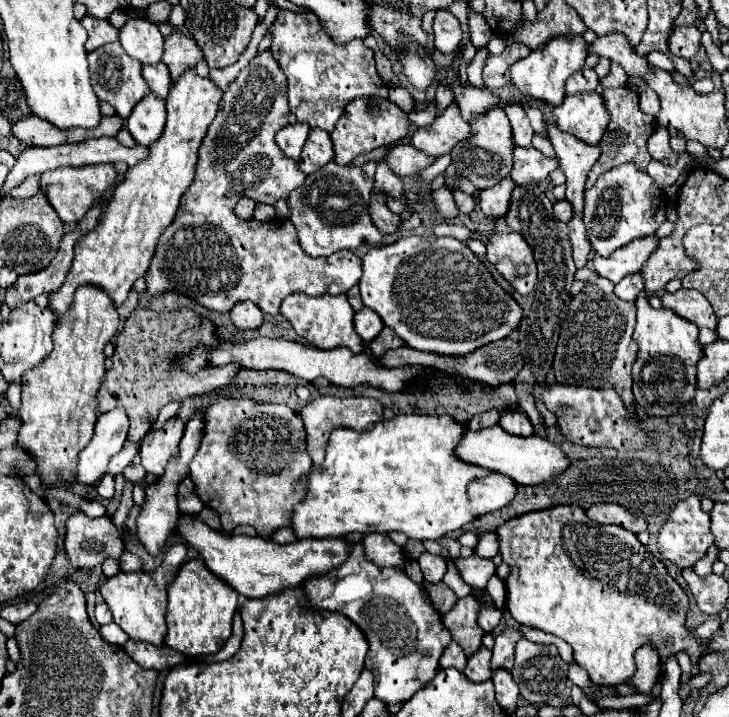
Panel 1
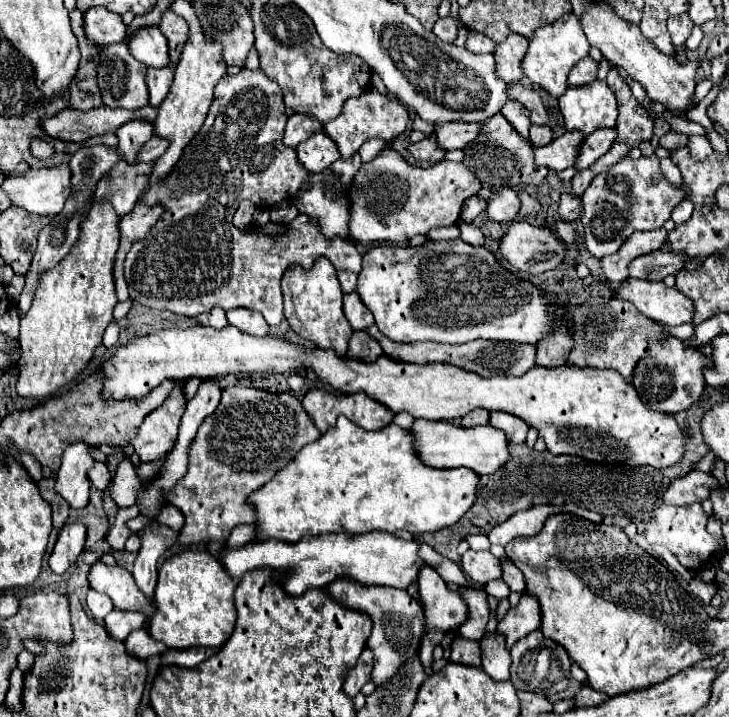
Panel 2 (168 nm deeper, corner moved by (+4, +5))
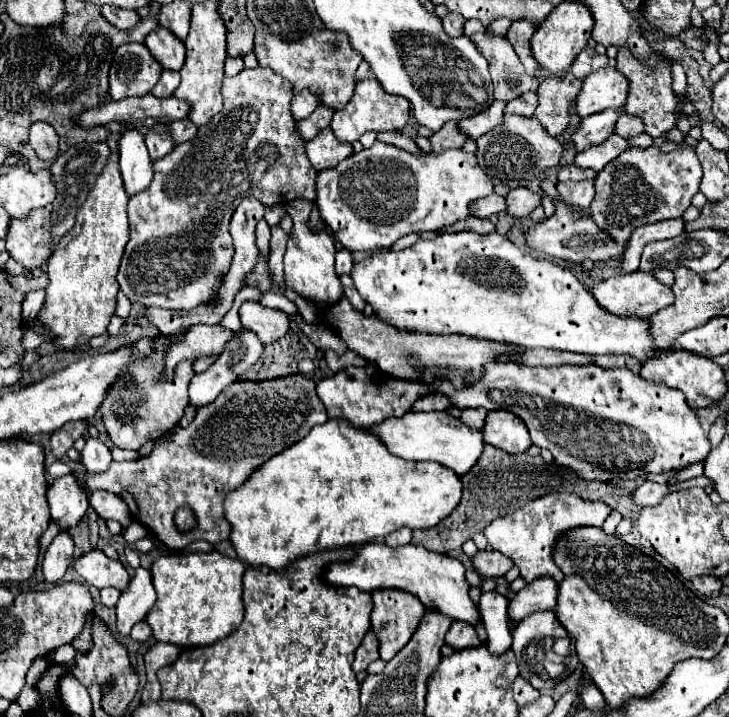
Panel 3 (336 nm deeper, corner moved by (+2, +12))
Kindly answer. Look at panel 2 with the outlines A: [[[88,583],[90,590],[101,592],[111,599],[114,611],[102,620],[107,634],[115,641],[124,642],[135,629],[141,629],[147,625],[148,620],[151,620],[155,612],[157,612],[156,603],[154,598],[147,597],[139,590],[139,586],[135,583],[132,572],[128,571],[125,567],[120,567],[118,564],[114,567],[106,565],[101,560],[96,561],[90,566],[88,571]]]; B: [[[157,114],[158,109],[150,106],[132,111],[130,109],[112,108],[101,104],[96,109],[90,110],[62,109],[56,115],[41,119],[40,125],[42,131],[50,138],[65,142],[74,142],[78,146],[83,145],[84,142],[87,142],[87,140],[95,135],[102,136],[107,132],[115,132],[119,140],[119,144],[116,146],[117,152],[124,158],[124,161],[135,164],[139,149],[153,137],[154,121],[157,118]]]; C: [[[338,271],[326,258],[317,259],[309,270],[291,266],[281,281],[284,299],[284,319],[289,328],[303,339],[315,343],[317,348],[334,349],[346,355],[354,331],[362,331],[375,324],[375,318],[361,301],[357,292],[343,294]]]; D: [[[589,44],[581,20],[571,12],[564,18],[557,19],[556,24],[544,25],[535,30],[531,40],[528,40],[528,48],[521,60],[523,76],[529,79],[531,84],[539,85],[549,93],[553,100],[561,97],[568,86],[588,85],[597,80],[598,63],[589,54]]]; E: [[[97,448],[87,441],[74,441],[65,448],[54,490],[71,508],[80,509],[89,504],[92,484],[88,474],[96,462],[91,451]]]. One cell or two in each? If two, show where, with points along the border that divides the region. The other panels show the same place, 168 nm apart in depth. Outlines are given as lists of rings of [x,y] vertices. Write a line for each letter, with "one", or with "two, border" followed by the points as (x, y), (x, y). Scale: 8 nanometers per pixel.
A: two, border (114, 610), (134, 610), (140, 612), (148, 619)
B: two, border (153, 122), (147, 121), (144, 118), (129, 120), (115, 132)
C: two, border (344, 294), (341, 302), (343, 314), (354, 330)
D: two, border (587, 56), (581, 58), (570, 69), (567, 76), (568, 85)
E: one

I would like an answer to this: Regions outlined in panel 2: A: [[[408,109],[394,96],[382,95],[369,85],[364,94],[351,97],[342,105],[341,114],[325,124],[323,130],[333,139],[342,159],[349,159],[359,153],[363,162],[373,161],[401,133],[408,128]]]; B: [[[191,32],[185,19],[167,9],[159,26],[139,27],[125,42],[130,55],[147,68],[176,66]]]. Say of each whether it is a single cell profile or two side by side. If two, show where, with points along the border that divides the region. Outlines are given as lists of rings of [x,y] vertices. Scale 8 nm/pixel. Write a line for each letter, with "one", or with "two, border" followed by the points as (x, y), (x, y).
A: two, border (388, 144), (380, 138), (370, 138), (358, 152)
B: two, border (159, 26), (160, 32), (167, 41), (167, 56), (170, 64)

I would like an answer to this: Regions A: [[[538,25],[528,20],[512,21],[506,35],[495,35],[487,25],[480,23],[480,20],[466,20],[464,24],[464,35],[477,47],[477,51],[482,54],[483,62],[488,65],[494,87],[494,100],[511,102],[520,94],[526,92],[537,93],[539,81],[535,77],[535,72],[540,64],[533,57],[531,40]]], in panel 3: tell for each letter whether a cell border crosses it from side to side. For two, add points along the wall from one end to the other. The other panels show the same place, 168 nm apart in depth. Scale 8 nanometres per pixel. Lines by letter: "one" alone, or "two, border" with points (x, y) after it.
A: two, border (506, 35), (522, 66), (534, 77)

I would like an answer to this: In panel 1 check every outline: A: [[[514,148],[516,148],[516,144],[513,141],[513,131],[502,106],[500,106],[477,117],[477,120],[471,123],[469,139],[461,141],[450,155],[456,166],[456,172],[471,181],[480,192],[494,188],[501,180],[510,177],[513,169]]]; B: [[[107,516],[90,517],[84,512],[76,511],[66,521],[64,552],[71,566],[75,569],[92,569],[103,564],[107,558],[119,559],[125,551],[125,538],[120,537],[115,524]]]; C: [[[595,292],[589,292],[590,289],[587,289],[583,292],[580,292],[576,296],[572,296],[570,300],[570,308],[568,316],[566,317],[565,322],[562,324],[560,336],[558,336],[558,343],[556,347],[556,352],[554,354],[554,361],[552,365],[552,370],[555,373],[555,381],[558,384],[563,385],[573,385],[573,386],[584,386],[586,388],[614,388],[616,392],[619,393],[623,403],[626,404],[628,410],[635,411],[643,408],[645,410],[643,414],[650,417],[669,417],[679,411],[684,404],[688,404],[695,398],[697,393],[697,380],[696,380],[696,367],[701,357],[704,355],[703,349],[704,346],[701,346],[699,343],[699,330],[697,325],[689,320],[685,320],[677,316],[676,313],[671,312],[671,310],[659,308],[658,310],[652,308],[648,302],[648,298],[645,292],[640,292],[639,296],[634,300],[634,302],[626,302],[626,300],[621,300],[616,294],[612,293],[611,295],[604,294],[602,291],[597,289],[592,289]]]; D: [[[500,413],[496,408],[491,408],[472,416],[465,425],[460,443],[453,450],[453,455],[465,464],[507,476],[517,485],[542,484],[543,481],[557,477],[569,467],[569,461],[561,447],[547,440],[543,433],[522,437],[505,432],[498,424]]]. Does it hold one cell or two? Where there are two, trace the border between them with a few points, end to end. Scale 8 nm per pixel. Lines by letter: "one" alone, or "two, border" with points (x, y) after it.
A: one
B: one
C: two, border (634, 300), (632, 337), (637, 352), (631, 366), (631, 391), (637, 409)
D: two, border (497, 423), (482, 429), (465, 429)

